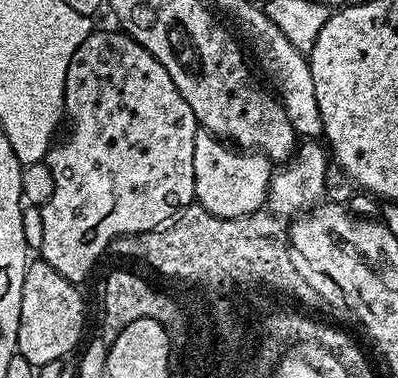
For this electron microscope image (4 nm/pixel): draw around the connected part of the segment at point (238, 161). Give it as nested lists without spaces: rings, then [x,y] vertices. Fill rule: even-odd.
[[[200,131],[195,135],[193,143],[195,201],[213,216],[240,217],[260,212],[267,203],[272,172],[273,162],[264,153],[236,151],[206,131]]]

